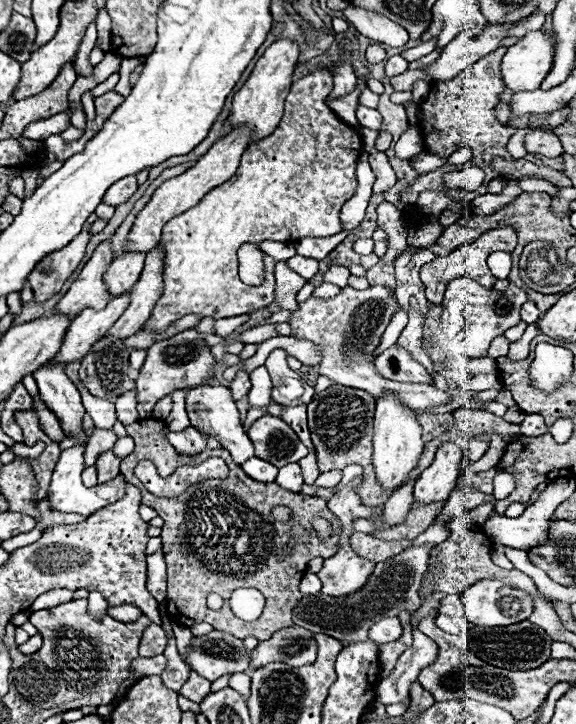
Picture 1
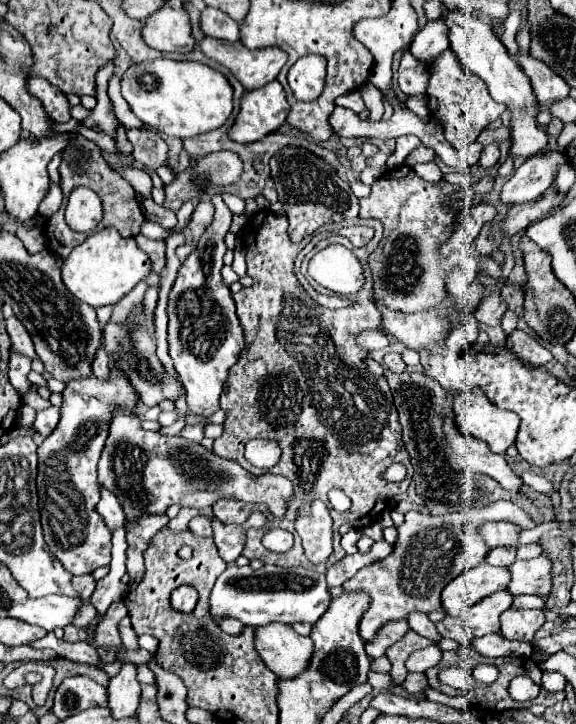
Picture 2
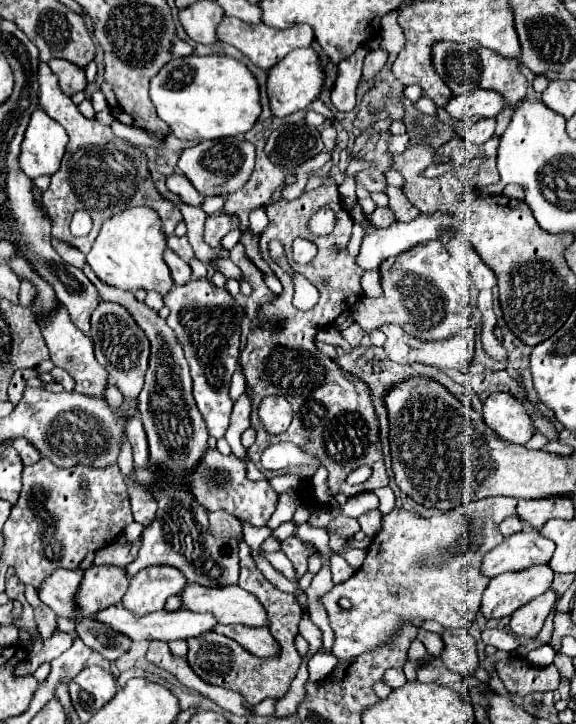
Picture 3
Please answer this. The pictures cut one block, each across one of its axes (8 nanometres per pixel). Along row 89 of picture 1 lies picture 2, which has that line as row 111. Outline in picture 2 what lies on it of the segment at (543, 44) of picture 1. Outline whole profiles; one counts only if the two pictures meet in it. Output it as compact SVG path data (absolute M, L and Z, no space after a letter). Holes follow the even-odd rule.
M448 12L446 24L450 28L450 32L448 32L450 48L458 56L460 64L466 70L474 72L476 76L480 76L486 82L490 96L496 102L506 104L506 108L512 112L510 156L512 158L534 158L538 154L544 154L548 148L548 134L544 128L540 128L540 124L536 120L538 102L536 102L536 94L532 92L532 84L530 84L528 76L524 74L524 70L520 68L520 64L508 54L504 44L496 36L496 32L492 32L492 26L488 22L476 20L474 16L466 16L466 14L458 14L458 12Z

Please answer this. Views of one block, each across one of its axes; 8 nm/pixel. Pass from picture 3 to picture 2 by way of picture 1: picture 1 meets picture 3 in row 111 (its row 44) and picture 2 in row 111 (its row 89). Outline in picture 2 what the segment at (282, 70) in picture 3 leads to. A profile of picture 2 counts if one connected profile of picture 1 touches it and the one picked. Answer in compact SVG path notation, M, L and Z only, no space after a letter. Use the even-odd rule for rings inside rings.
M278 80L268 82L258 90L242 96L240 114L230 128L230 138L236 142L256 142L270 132L276 132L288 118L290 104Z

